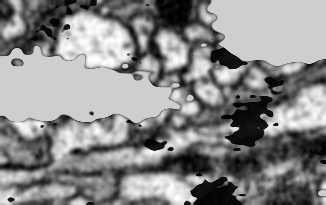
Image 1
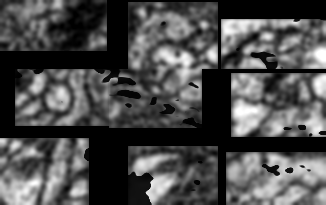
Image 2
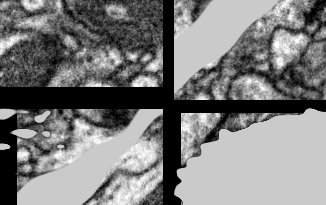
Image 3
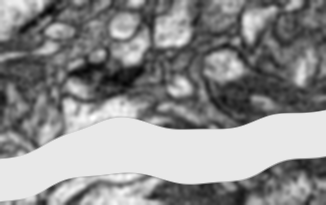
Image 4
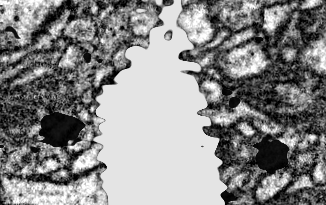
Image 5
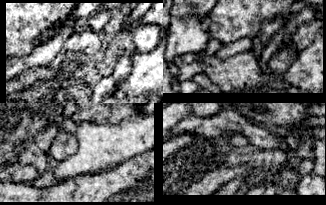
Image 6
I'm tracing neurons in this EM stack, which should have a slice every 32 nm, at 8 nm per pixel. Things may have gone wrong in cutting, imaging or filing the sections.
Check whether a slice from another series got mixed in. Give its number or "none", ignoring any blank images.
1

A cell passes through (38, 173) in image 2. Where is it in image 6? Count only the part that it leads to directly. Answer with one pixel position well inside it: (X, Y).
(188, 36)

